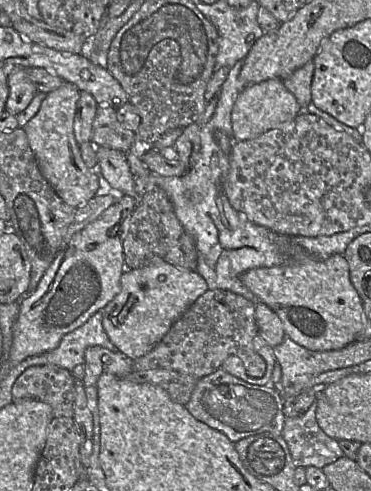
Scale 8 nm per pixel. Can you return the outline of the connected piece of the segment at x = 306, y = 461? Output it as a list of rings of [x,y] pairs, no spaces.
[[[317,401],[300,417],[285,418],[281,436],[296,467],[317,467],[345,456],[337,440],[326,435],[316,421]]]

